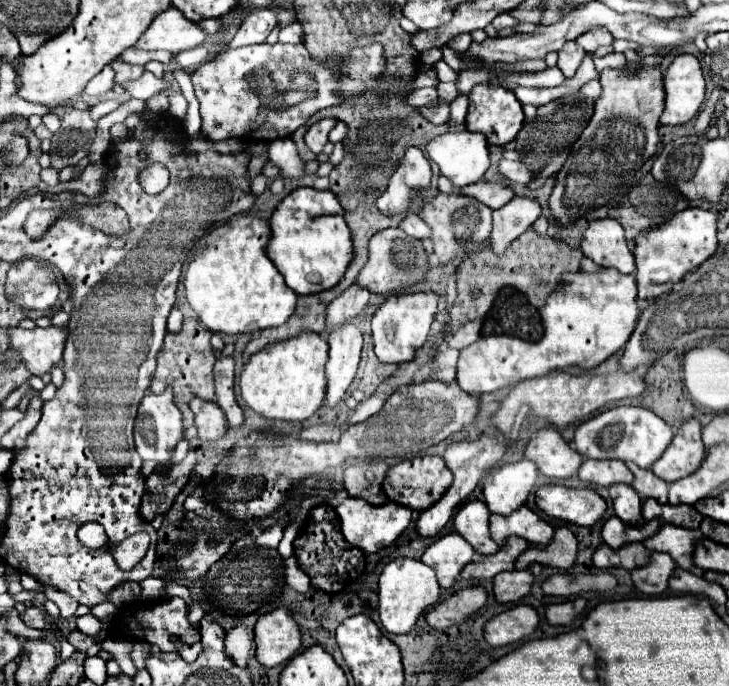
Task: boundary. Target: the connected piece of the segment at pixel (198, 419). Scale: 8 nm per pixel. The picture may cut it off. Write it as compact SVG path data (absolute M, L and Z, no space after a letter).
M203 398L191 400L191 410L195 414L195 426L199 430L199 440L203 446L211 446L217 438L221 438L221 428L225 428L225 414L215 402L207 402Z

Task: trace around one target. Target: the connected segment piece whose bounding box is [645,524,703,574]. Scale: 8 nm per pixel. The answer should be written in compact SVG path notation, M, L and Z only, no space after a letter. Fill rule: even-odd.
M665 524L661 526L661 532L653 536L653 540L645 540L645 548L651 552L667 552L683 570L693 574L703 574L703 570L699 570L693 564L695 542L701 538L703 538L701 530L685 530L673 524Z

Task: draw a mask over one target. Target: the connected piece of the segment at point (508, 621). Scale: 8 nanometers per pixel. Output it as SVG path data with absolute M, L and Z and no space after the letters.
M519 604L499 616L493 616L485 624L485 640L495 648L515 644L531 636L537 630L537 626L539 626L537 610Z

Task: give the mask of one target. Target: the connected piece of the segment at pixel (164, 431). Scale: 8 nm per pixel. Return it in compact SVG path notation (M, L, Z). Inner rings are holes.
M167 388L161 394L147 392L139 404L139 412L135 418L135 448L143 460L157 462L155 472L163 472L169 466L169 452L179 440L183 440L183 432L183 416L173 402L173 390Z

